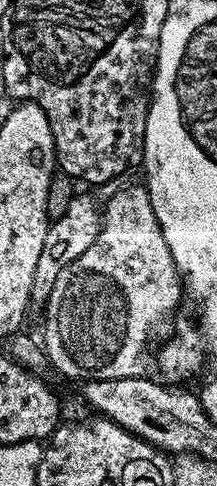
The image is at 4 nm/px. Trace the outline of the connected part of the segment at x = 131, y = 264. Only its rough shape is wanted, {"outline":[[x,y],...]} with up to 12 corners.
{"outline":[[144,185],[44,308],[69,379],[144,376],[183,280]]}

